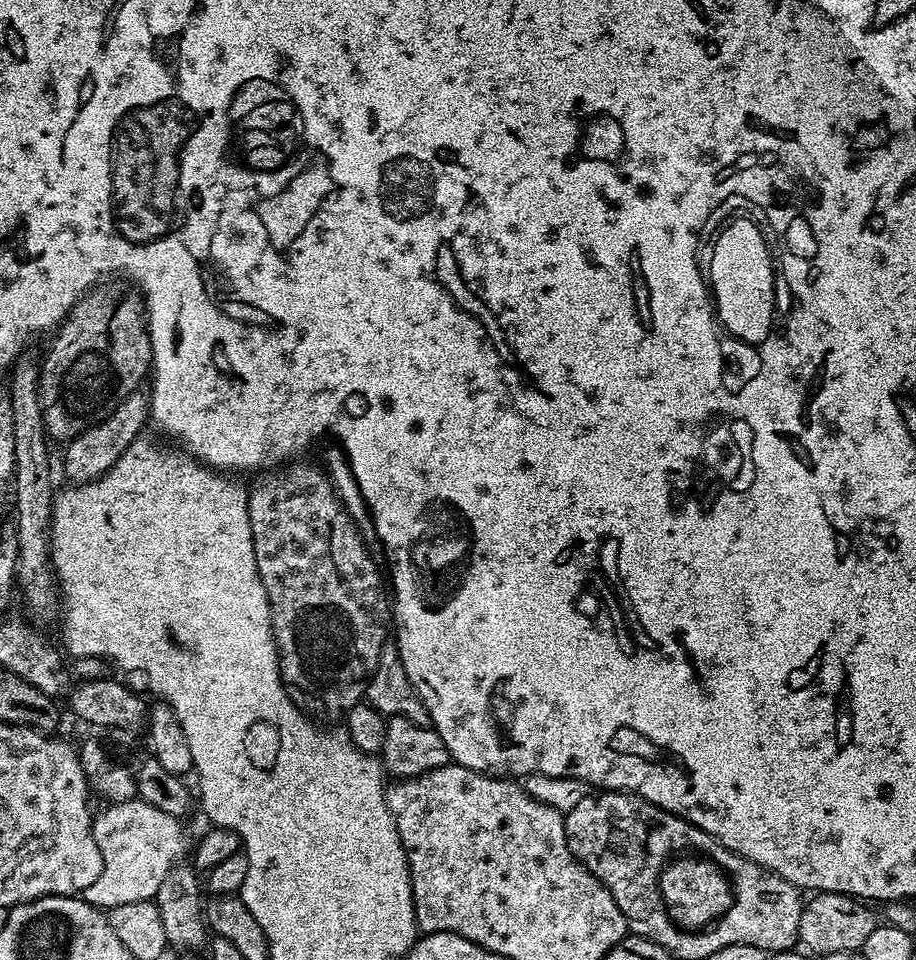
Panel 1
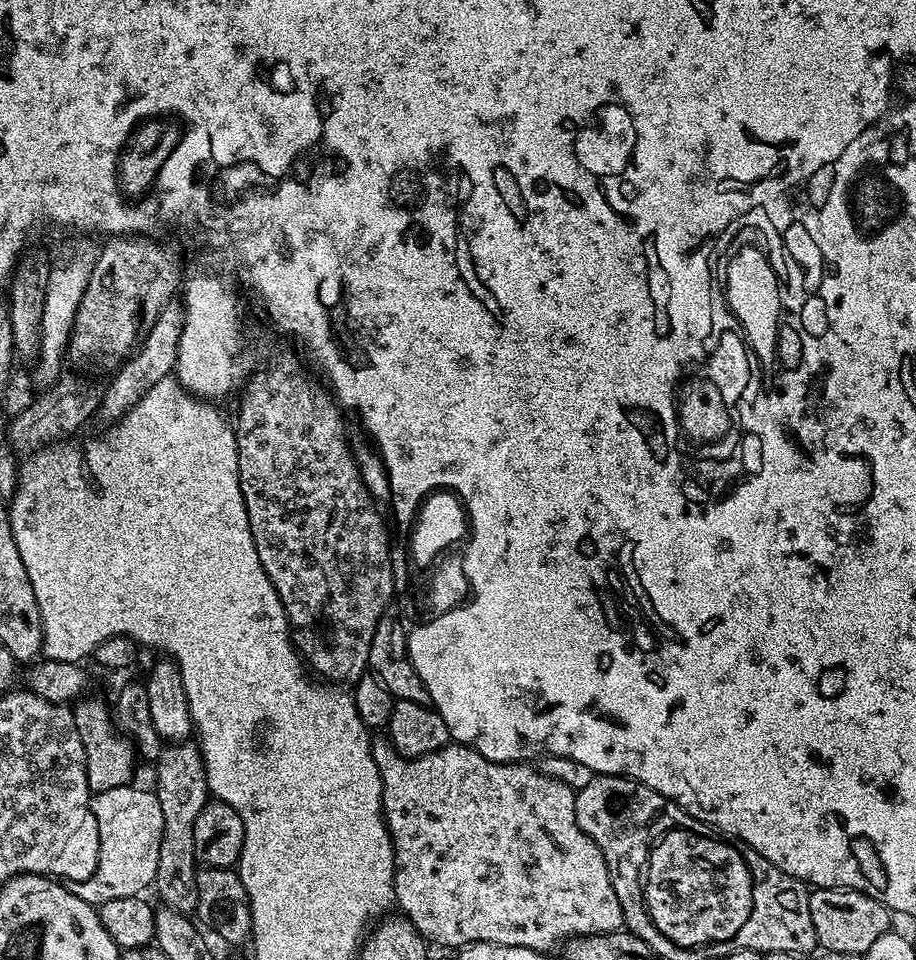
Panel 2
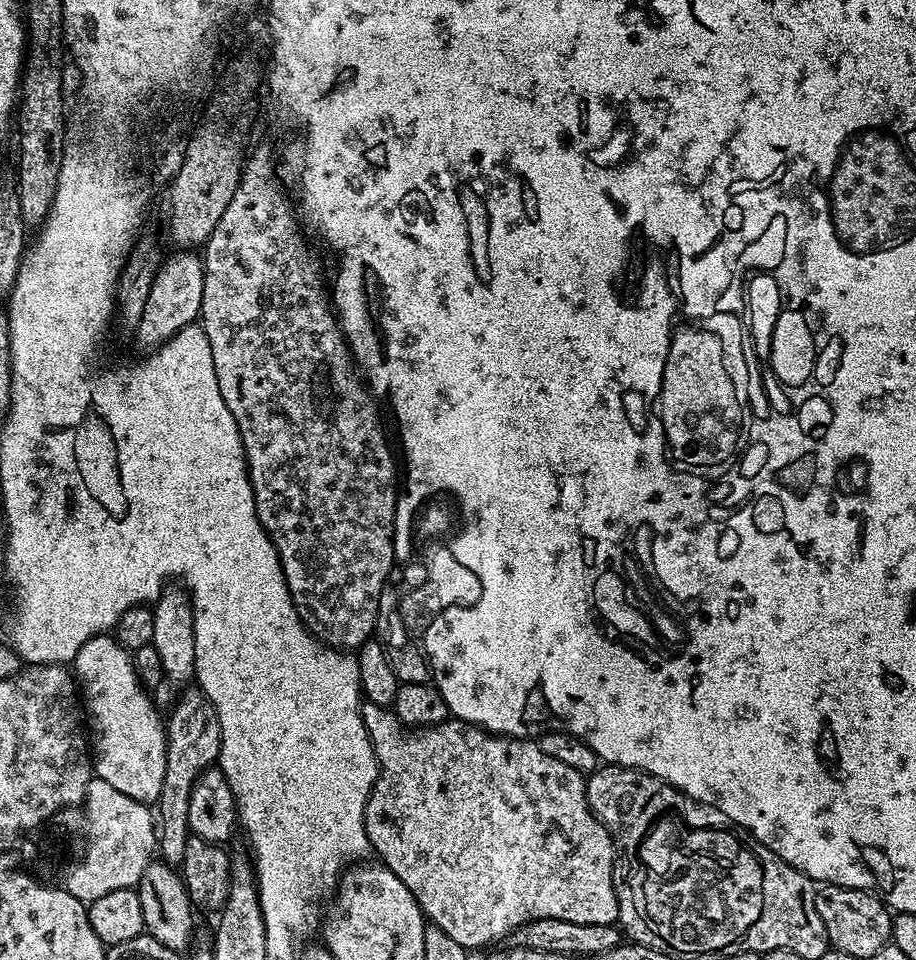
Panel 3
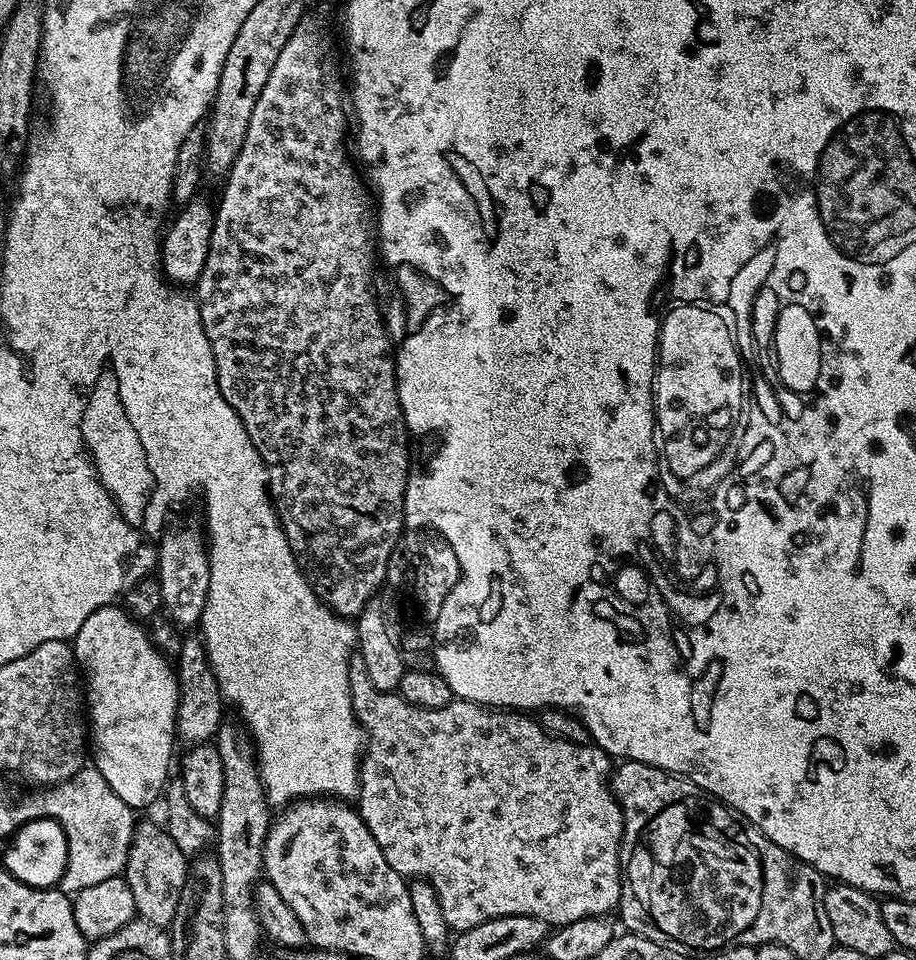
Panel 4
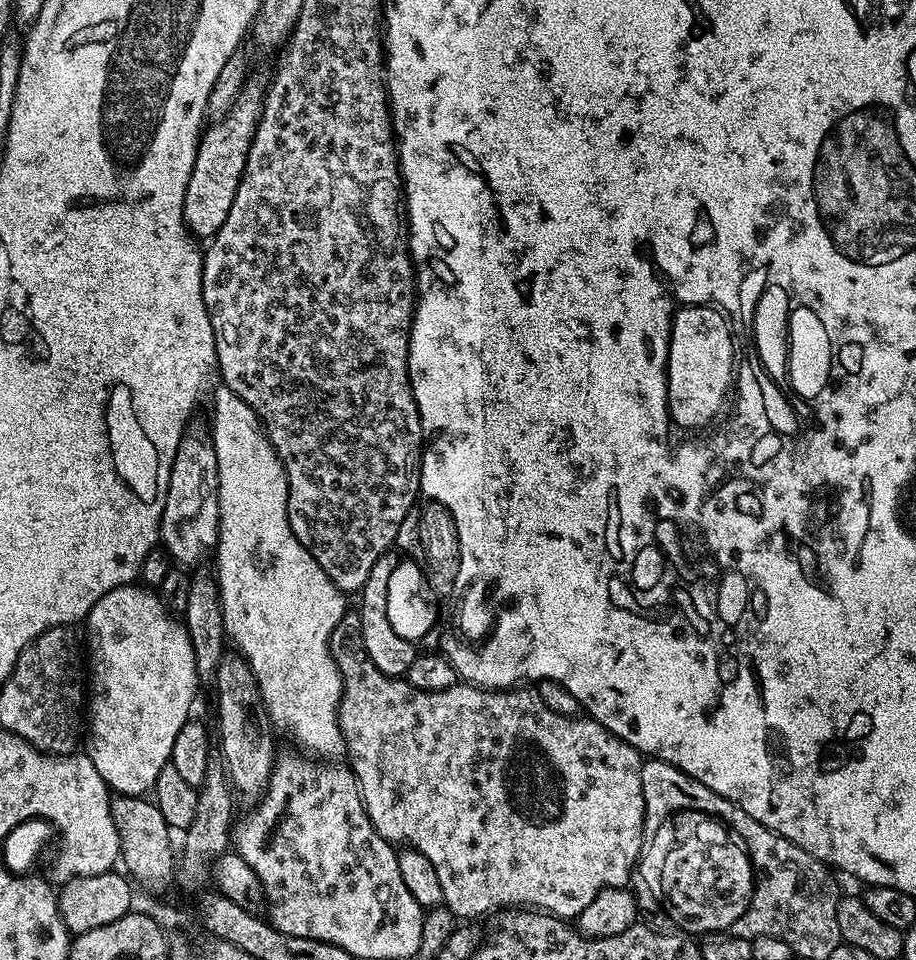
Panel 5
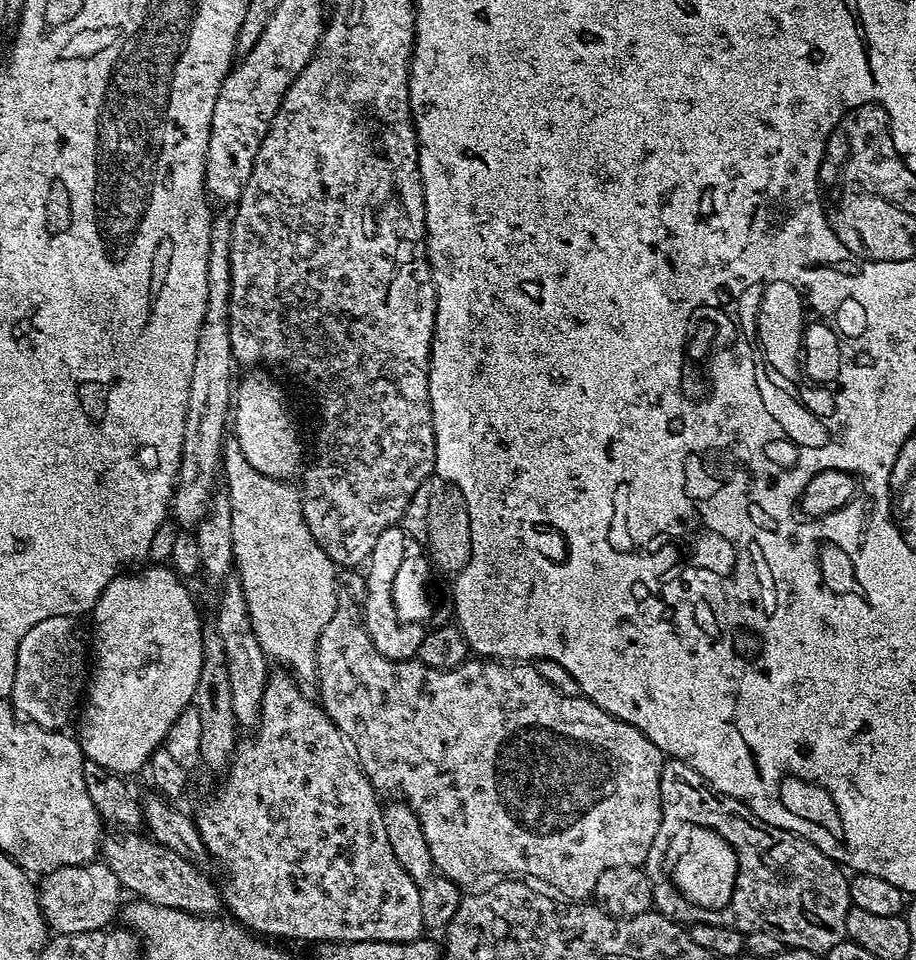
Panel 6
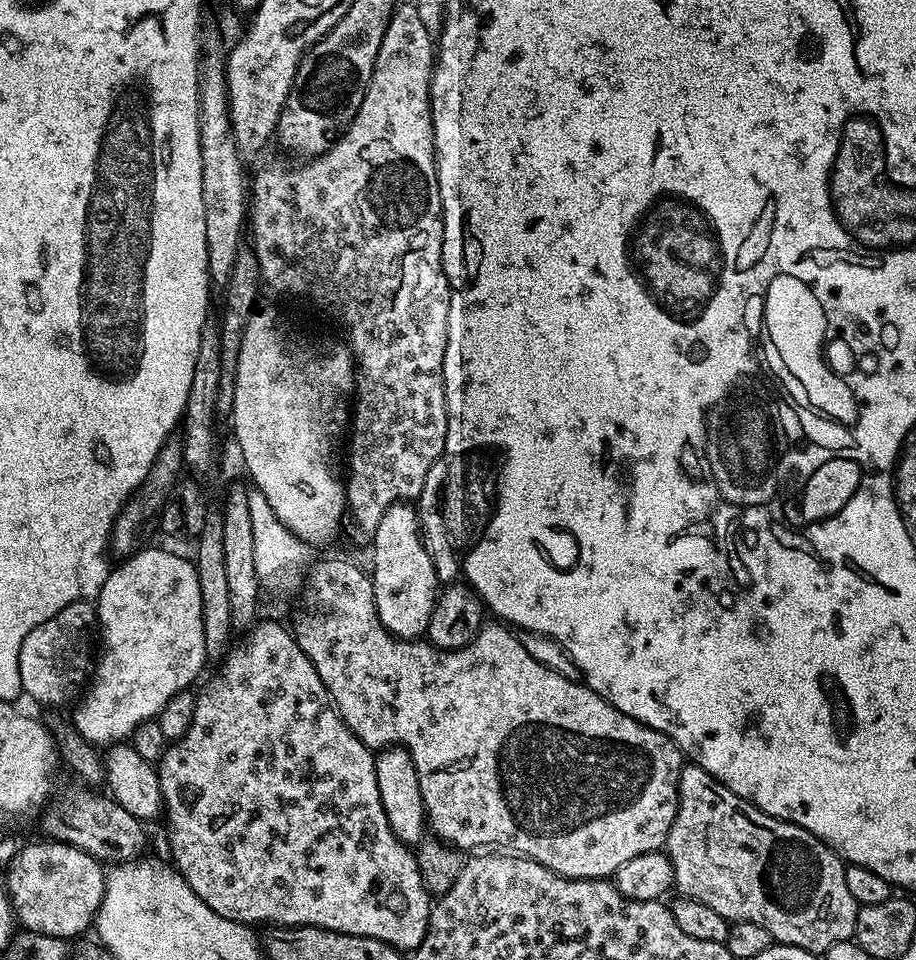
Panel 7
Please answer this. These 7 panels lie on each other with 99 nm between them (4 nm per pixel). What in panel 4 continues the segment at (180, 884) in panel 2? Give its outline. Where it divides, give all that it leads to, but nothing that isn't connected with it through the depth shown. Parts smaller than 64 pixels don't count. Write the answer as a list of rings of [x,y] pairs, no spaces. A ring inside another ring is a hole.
[[[188,634],[183,637],[181,650],[174,657],[174,667],[178,682],[176,734],[179,743],[184,746],[207,744],[220,731],[220,725],[225,719],[226,701],[220,694],[220,687],[214,678],[214,668],[210,666],[203,639],[199,635]]]

